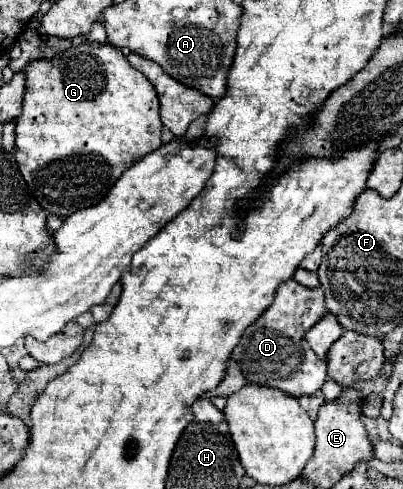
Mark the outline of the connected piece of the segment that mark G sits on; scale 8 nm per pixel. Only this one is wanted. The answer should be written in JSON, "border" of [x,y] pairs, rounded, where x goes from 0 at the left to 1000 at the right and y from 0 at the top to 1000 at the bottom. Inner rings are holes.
{"border":[[[208,86],[169,98],[154,115],[119,127],[114,119],[65,131],[65,188],[55,233],[40,249],[40,327],[45,344],[74,376],[89,409],[114,434],[149,446],[174,442],[194,425],[238,417],[273,393],[298,352],[333,327],[402,299],[397,209],[382,176],[323,135],[313,110],[278,90]]]}

